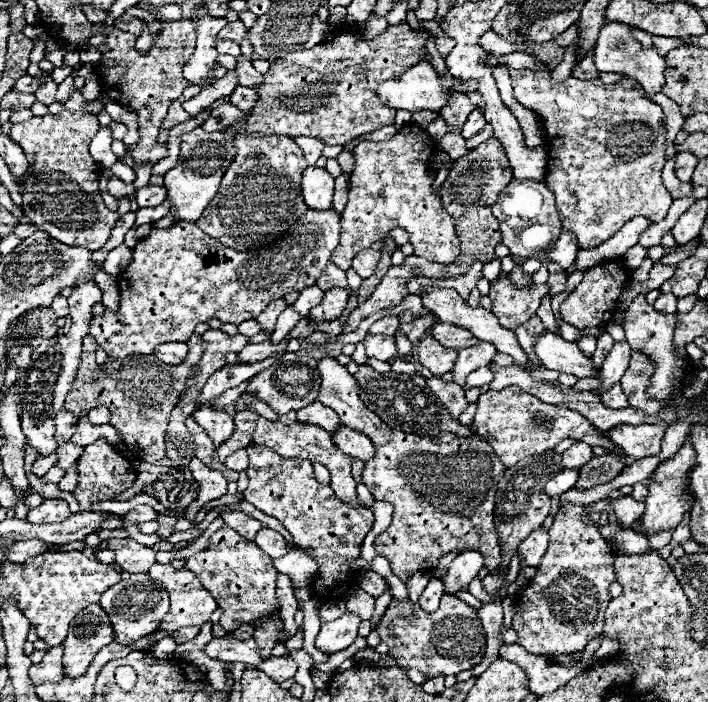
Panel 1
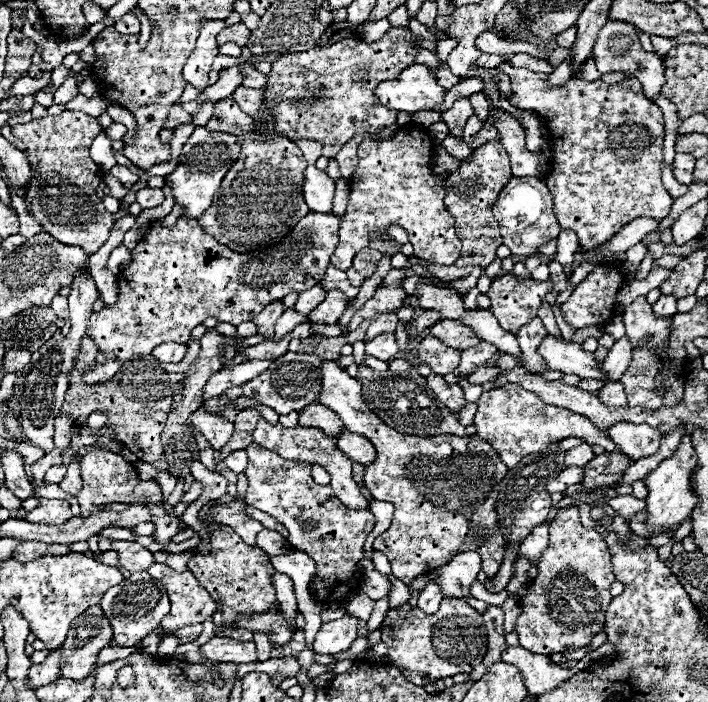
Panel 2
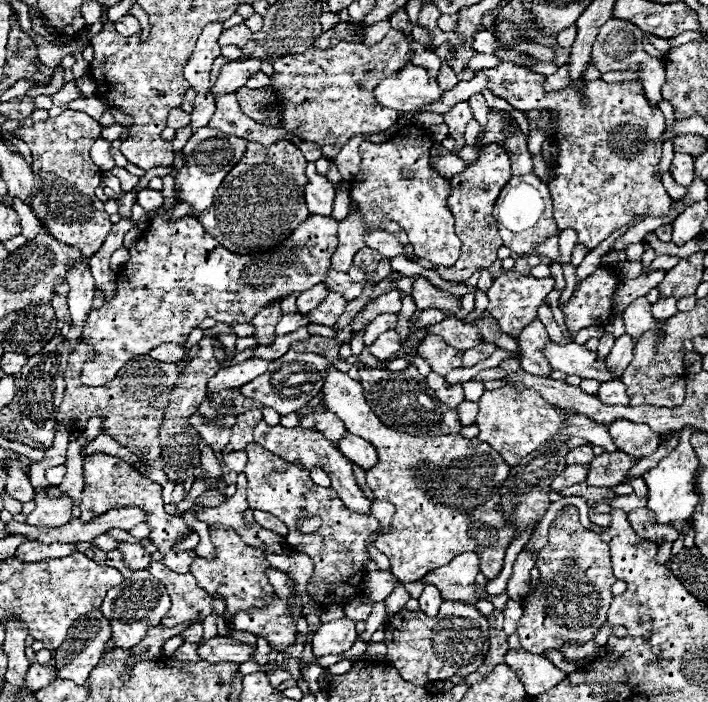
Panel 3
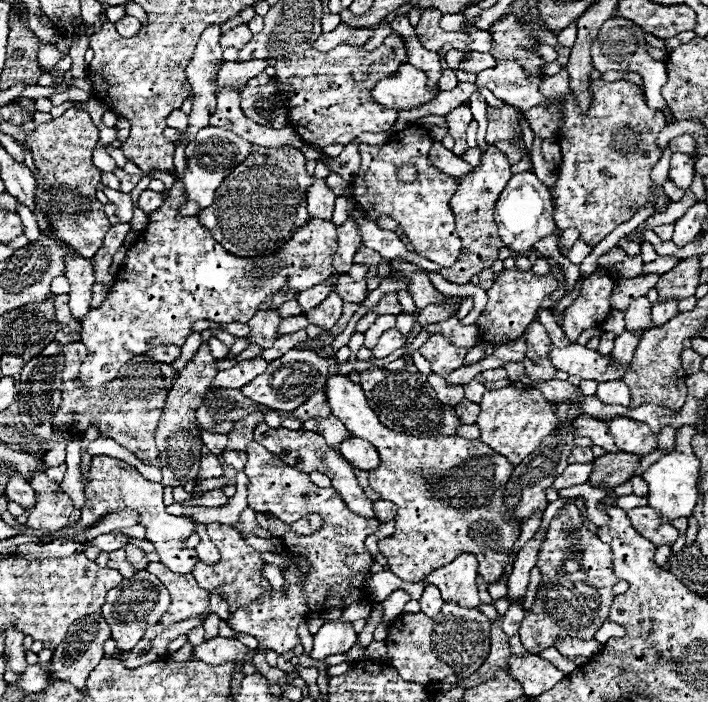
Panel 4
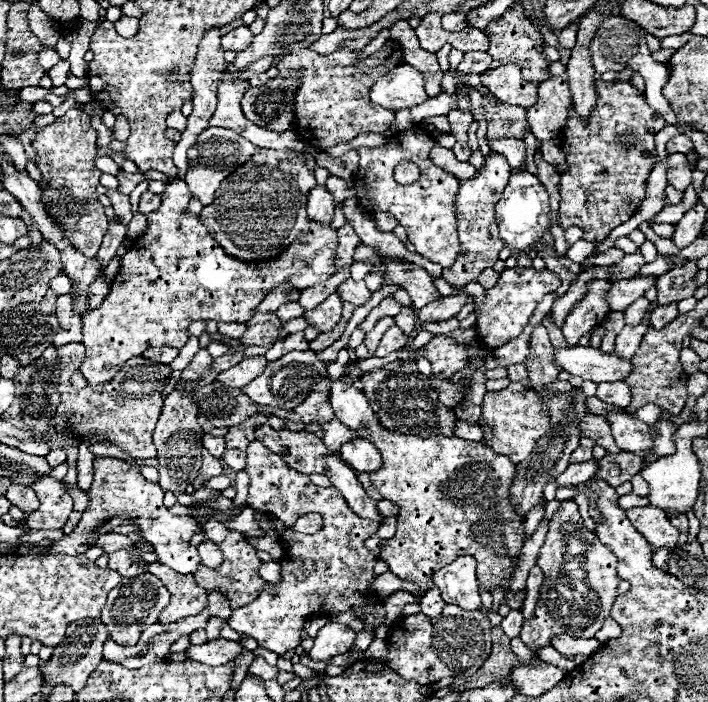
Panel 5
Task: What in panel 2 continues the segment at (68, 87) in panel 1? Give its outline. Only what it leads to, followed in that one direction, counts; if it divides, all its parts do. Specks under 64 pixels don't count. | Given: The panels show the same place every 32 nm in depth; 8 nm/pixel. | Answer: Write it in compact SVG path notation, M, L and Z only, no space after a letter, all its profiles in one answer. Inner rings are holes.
M69 77L54 93L54 104L66 104L67 102L72 100L78 93L79 91L75 77Z

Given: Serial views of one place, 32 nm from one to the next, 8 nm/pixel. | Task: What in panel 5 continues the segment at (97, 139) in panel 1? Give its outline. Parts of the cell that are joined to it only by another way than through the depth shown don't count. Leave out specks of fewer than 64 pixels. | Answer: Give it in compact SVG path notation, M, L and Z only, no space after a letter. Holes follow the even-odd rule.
M96 156L96 166L102 170L102 172L106 172L106 174L116 174L120 168L118 168L118 164L110 158L110 156Z

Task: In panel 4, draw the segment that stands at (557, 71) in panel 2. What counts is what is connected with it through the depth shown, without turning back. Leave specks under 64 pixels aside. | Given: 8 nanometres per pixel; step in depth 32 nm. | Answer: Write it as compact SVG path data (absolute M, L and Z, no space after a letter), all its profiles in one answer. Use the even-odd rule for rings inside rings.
M562 68L554 76L546 76L544 82L542 82L542 92L544 92L544 96L552 96L552 98L566 94L568 92L568 72L566 72L566 68Z

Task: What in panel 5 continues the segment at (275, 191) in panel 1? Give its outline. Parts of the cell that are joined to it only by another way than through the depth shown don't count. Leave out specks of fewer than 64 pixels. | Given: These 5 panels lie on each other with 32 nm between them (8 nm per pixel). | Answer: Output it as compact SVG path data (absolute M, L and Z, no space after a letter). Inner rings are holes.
M260 148L220 184L214 202L202 208L200 222L230 256L242 260L278 256L284 244L290 244L290 240L308 228L306 196L314 182L314 174L306 168L302 152Z

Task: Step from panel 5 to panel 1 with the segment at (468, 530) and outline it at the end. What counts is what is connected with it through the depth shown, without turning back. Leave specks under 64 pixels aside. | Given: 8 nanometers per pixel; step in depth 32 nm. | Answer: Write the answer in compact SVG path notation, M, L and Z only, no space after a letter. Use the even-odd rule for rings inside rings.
M324 356L318 360L318 372L322 376L318 400L332 408L344 424L350 428L360 428L376 446L376 454L372 460L366 462L362 472L362 482L368 486L368 490L374 494L376 500L390 502L394 506L394 518L392 526L386 528L376 540L376 552L384 556L390 562L392 574L396 574L400 580L408 580L412 574L430 570L438 564L438 558L442 554L448 554L452 550L480 550L484 556L484 566L492 572L500 564L500 542L494 532L494 494L496 494L496 480L504 474L506 466L500 464L498 456L492 452L492 446L484 442L482 436L468 436L460 438L452 432L440 432L434 438L422 438L416 434L406 434L400 430L390 428L384 424L374 412L370 412L364 402L358 396L356 380L346 370L346 366L338 364L336 358Z

